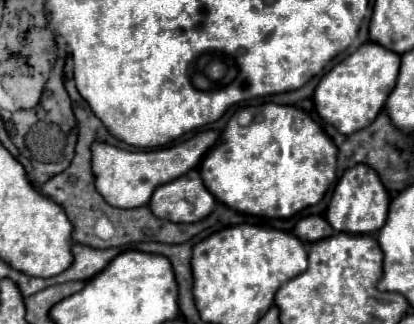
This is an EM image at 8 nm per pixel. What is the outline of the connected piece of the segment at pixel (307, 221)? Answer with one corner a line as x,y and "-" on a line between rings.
305,216
297,222
293,234
303,242
317,242
335,234
329,222
323,216

